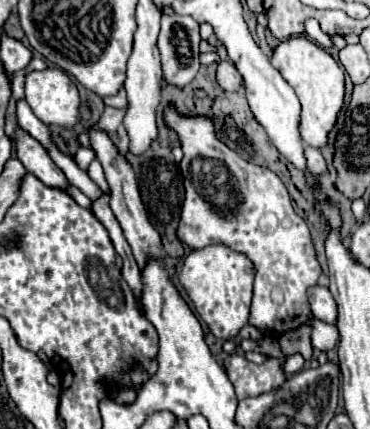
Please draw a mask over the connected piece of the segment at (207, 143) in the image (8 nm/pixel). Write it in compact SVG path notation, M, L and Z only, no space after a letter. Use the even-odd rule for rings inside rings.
M174 107L166 109L164 119L178 133L184 151L180 169L186 197L178 225L180 241L190 249L226 245L252 261L256 273L248 325L262 333L274 331L274 337L306 325L312 313L306 291L318 283L322 269L316 261L308 225L296 215L280 177L270 169L246 163L220 143L210 119L182 117Z

